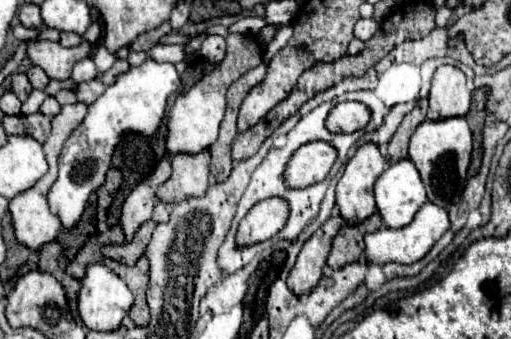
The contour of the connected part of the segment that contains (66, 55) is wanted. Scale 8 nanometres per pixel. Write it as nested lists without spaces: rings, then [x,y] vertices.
[[[29,42],[27,56],[31,62],[45,70],[49,78],[65,80],[71,76],[73,64],[91,54],[91,44],[81,42],[73,48],[63,48],[59,42]]]

